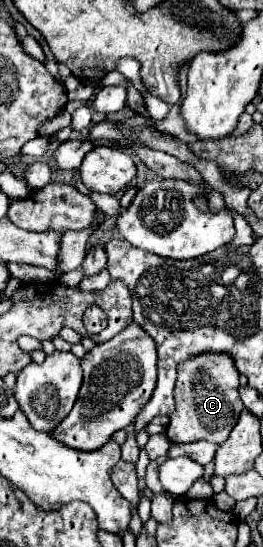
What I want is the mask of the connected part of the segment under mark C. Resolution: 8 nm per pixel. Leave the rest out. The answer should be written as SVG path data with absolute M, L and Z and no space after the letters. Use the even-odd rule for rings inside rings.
M196 354L186 362L178 364L176 388L174 388L176 410L170 414L166 436L170 442L198 442L208 440L222 444L230 430L236 426L238 416L244 408L238 396L238 370L230 354Z

